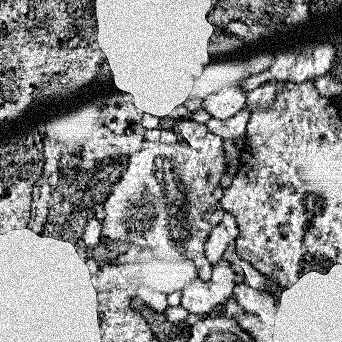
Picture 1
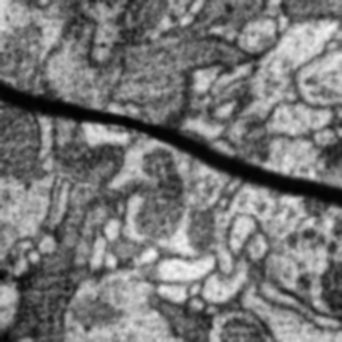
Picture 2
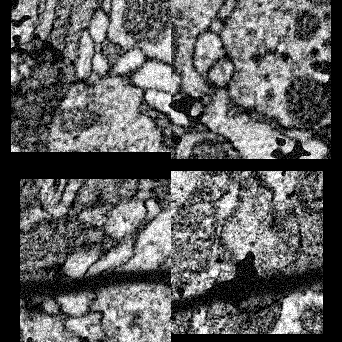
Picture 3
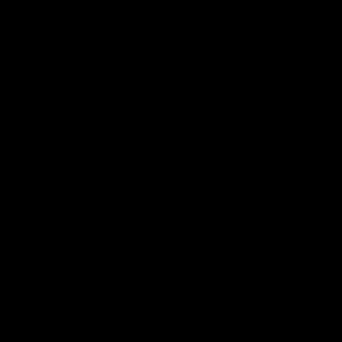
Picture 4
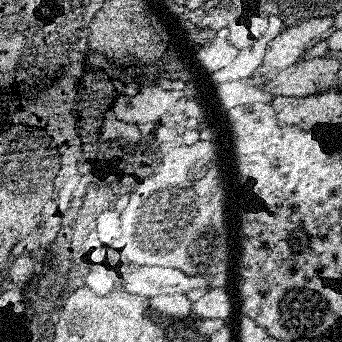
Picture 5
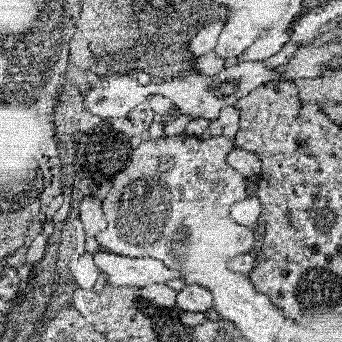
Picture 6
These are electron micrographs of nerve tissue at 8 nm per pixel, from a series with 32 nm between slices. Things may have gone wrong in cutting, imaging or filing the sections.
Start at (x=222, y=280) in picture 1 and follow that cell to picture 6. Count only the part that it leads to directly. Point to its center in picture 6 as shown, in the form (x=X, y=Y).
(x=194, y=299)

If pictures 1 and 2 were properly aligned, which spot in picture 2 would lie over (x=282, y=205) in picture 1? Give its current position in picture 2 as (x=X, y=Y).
(x=285, y=205)

